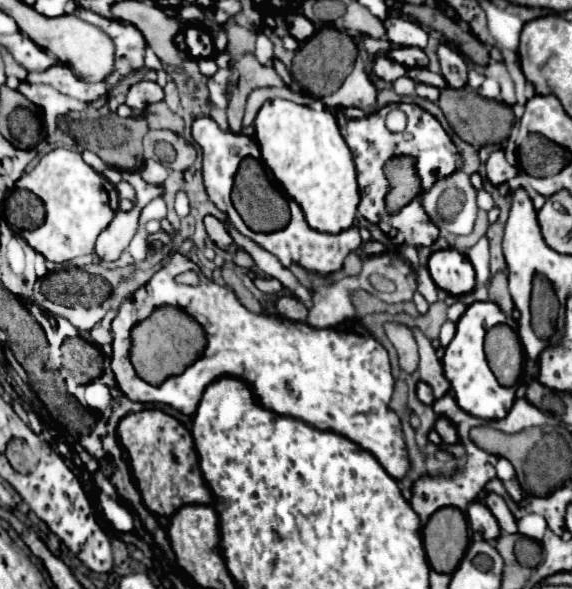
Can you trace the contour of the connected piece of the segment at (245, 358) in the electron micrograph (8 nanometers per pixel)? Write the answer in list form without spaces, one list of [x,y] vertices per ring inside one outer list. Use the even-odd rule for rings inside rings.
[[[173,254],[159,272],[151,276],[151,280],[133,296],[133,300],[125,300],[121,308],[117,310],[117,316],[111,322],[111,332],[113,332],[111,369],[115,375],[115,380],[121,392],[134,402],[149,404],[169,404],[175,410],[183,414],[193,414],[199,406],[203,390],[215,382],[217,378],[229,376],[237,378],[249,384],[255,400],[263,404],[263,408],[281,414],[281,416],[291,416],[297,420],[303,420],[311,424],[313,428],[319,430],[331,430],[337,432],[351,442],[359,444],[363,450],[371,452],[379,464],[387,470],[387,474],[395,480],[403,478],[409,470],[409,458],[405,450],[405,442],[401,436],[401,422],[395,412],[389,410],[389,400],[393,394],[393,376],[391,376],[391,366],[389,366],[389,356],[387,350],[365,330],[359,330],[359,324],[355,322],[355,332],[353,328],[311,328],[309,324],[303,322],[293,322],[281,316],[269,316],[269,314],[253,314],[249,312],[233,294],[233,290],[227,290],[225,286],[215,284],[213,280],[205,278],[201,270],[183,254]],[[193,270],[199,276],[199,286],[183,286],[175,282],[175,276],[181,272]],[[159,306],[179,306],[185,314],[189,314],[193,320],[201,324],[207,336],[207,346],[203,350],[203,356],[195,360],[195,364],[189,364],[183,374],[179,376],[169,376],[163,384],[153,386],[145,380],[141,380],[129,360],[129,348],[131,348],[131,328],[139,324],[143,318],[151,314],[153,308]]]

